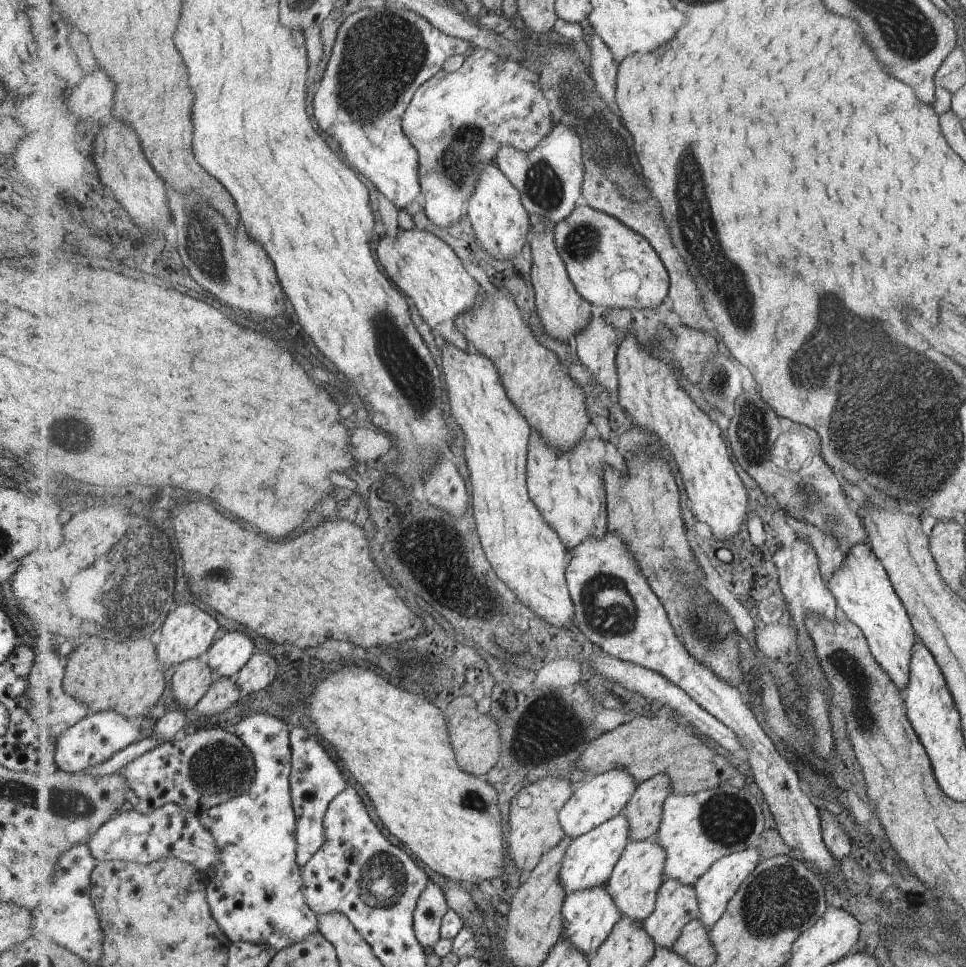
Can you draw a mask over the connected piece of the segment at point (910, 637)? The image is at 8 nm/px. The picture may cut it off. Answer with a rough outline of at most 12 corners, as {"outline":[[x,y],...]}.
{"outline":[[869,541],[828,586],[902,692],[917,638]]}

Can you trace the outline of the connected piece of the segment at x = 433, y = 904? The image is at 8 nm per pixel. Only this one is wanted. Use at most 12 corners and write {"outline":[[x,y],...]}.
{"outline":[[430,881],[414,912],[423,946],[435,948],[450,911],[445,892]]}

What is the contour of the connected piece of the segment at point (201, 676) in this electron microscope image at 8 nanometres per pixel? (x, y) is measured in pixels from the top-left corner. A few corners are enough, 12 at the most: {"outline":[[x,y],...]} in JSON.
{"outline":[[205,658],[183,662],[172,696],[194,711],[217,675]]}

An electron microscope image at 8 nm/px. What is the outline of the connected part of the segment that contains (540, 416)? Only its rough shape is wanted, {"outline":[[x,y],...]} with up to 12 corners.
{"outline":[[506,289],[455,318],[495,362],[511,402],[569,452],[585,390],[535,340]]}

